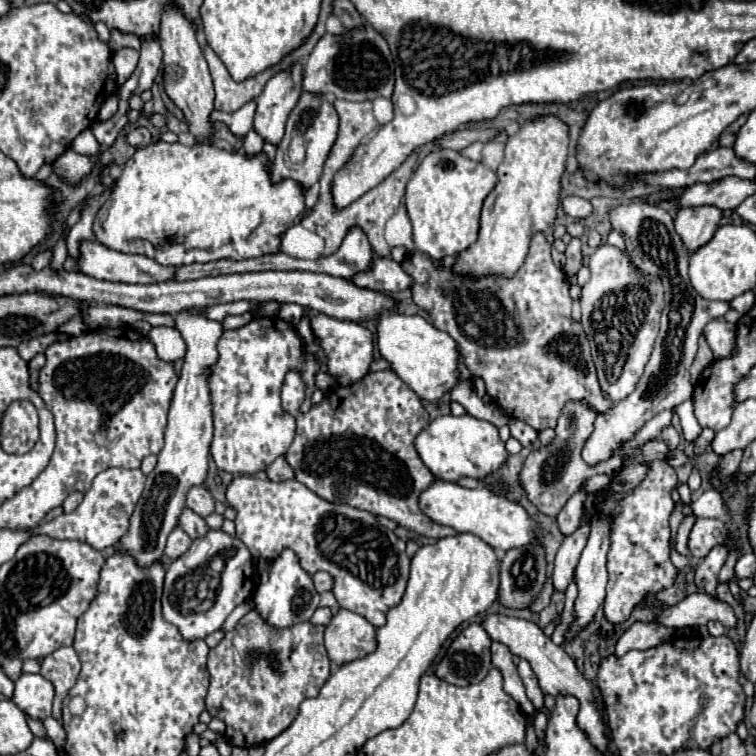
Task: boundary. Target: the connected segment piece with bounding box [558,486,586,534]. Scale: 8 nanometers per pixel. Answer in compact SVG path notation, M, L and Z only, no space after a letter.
M580 486L580 490L566 502L566 506L560 510L558 514L558 524L560 524L560 530L564 534L572 534L576 528L578 528L578 522L582 518L582 510L584 510L584 500L586 500L586 494L584 494L584 486Z

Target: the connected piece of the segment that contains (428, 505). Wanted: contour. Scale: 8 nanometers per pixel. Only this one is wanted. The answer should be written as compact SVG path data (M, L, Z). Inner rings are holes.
M440 478L422 492L420 498L422 512L442 526L452 526L458 532L470 532L490 544L496 552L508 552L512 548L522 548L526 544L538 544L542 540L540 524L518 504L502 494L494 494L484 486L474 490L462 488L456 482L442 482Z

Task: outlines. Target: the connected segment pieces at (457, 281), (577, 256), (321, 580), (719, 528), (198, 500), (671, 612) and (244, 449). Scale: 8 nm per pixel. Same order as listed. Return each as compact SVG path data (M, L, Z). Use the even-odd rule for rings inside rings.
M536 234L532 238L526 262L514 274L514 278L456 276L450 268L436 268L432 260L420 252L412 252L402 262L402 266L414 278L414 302L430 314L430 322L438 330L448 332L458 342L458 348L464 354L462 362L472 372L472 378L484 376L486 392L508 418L522 420L536 432L542 432L556 426L556 420L562 414L562 406L568 400L580 400L592 406L598 414L612 408L610 402L602 398L602 390L598 390L596 368L590 356L590 342L582 330L582 324L574 322L570 316L572 298L568 294L568 278L562 268L554 266L550 244L544 234Z
M572 238L572 242L568 244L568 248L566 248L566 266L564 266L564 272L568 274L568 276L572 276L572 274L576 274L578 270L580 270L580 266L582 266L582 254L580 254L580 240L578 238Z
M316 572L316 574L314 574L314 584L316 584L316 590L318 590L318 592L332 590L334 578L332 578L328 572Z
M696 518L690 536L688 536L688 548L692 556L706 556L714 546L718 544L728 544L726 540L726 530L720 520L706 520L706 518Z
M196 486L194 490L190 490L186 502L188 502L188 508L194 510L196 514L200 514L202 518L206 518L214 512L214 498L204 486Z
M706 592L688 594L682 602L666 608L656 616L656 622L662 622L670 628L686 628L686 626L704 626L710 620L722 622L728 630L736 628L736 614L730 604L712 598Z
M252 318L242 328L236 330L224 330L218 344L218 360L210 366L210 378L208 378L208 390L210 390L210 402L212 402L212 418L214 418L214 438L210 446L210 454L216 462L216 466L224 472L230 472L234 476L240 474L256 474L260 470L266 470L278 456L284 456L288 446L294 440L296 420L292 414L288 414L282 408L280 402L280 390L284 384L284 376L290 370L298 370L306 384L306 398L302 402L302 412L308 412L310 396L316 390L314 386L314 374L318 372L318 364L312 360L312 356L302 358L302 340L296 334L294 326L278 320L278 318Z

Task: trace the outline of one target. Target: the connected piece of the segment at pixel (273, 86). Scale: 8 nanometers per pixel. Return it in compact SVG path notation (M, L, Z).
M296 62L288 70L274 74L266 82L262 94L258 96L258 108L254 118L254 128L258 130L258 134L262 134L266 142L278 144L282 140L282 130L286 128L286 114L290 114L290 110L294 108L294 102L298 102L298 94L302 94L302 64L300 62Z

